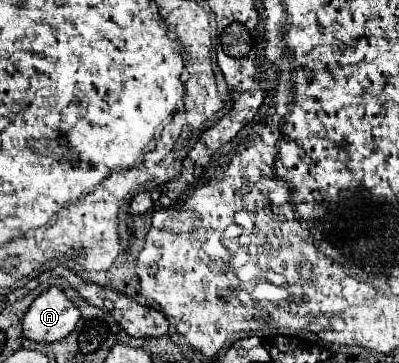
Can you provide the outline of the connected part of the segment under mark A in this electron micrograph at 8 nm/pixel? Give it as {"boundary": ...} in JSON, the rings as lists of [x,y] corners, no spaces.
{"boundary":[[[49,288],[25,312],[21,336],[33,342],[57,342],[75,328],[77,320],[79,310],[67,300],[61,288]]]}

